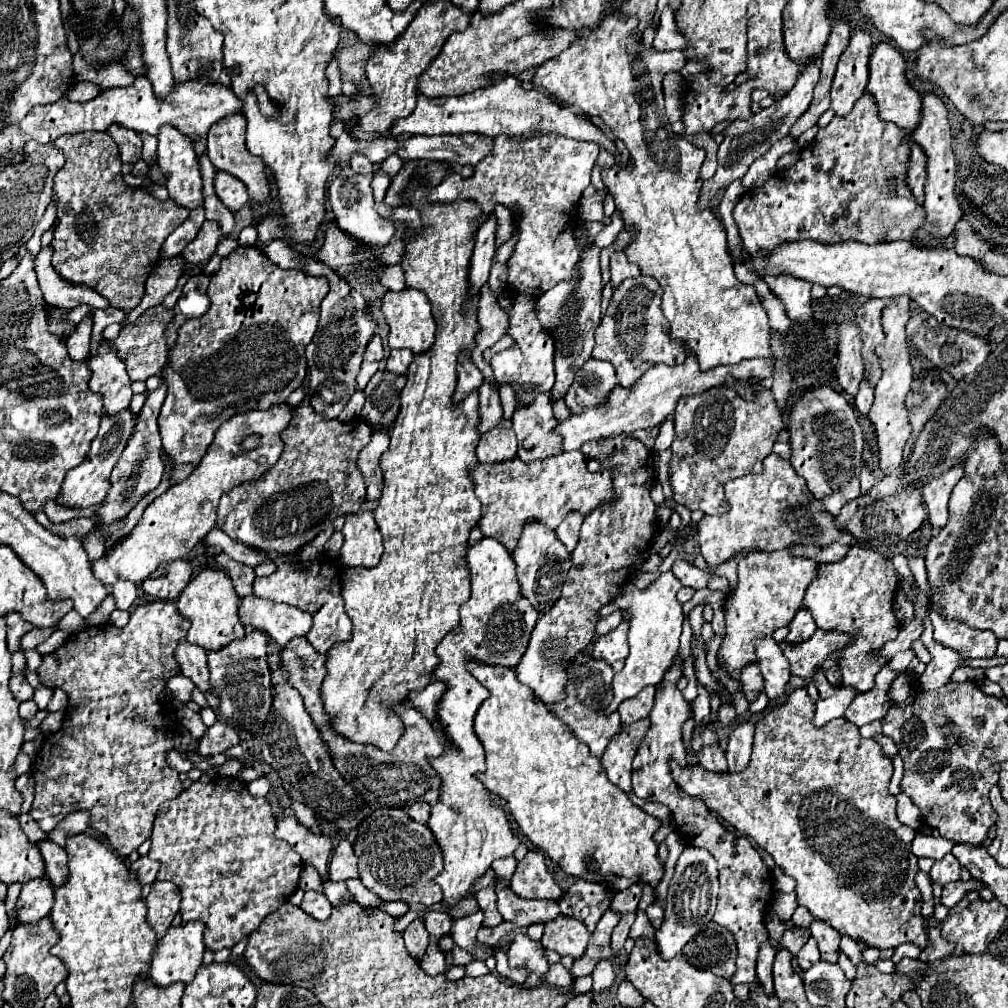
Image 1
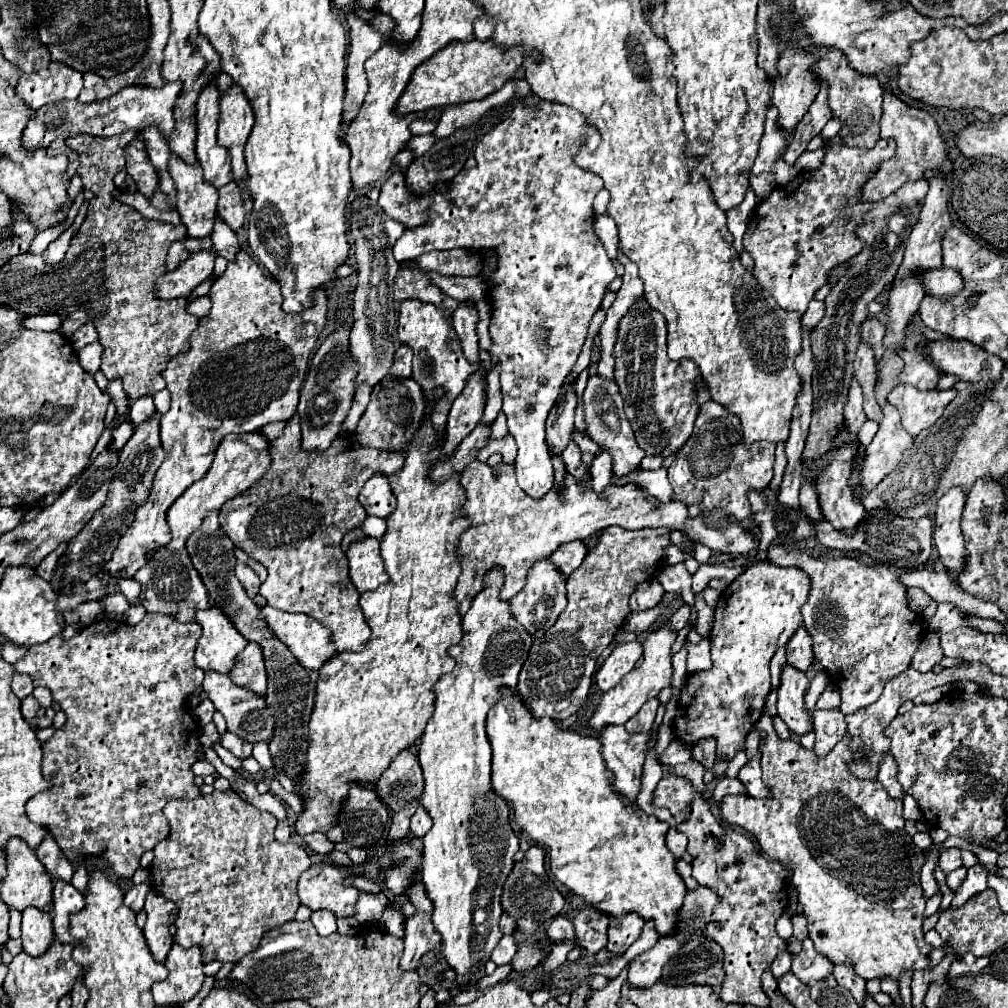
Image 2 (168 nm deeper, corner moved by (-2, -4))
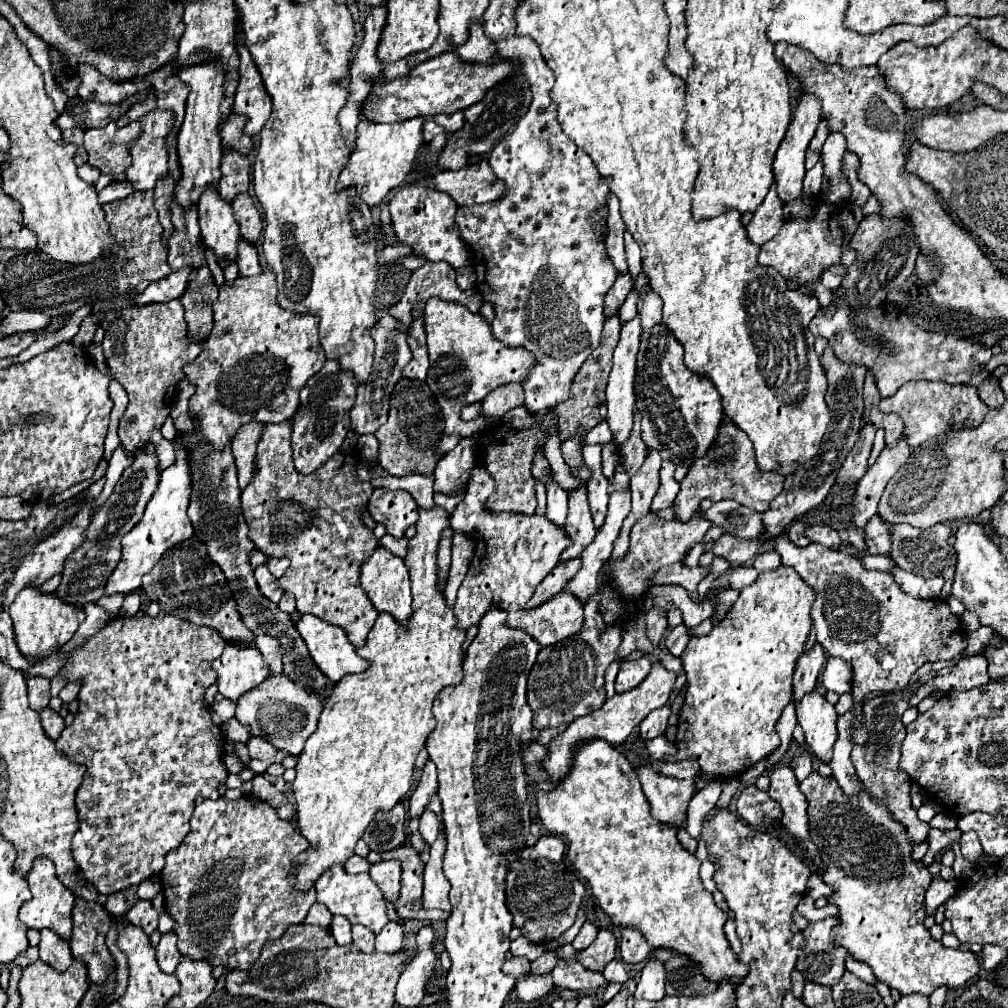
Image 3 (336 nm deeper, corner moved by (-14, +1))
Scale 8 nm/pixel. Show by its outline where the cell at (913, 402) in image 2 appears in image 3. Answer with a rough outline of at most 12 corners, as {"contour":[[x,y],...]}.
{"contour":[[908,381],[880,401],[904,421],[910,447],[988,407],[970,385]]}

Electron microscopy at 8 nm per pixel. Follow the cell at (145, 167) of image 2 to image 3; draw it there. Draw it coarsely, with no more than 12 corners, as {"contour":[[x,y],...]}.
{"contour":[[166,177],[154,189],[154,207],[168,241],[174,227],[170,205],[176,181]]}

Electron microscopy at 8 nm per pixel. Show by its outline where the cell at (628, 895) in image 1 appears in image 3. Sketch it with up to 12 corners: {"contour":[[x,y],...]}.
{"contour":[[622,929],[620,953],[626,963],[642,963],[652,947],[632,929]]}

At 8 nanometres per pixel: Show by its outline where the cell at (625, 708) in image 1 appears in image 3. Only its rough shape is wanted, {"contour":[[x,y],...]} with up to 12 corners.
{"contour":[[670,707],[654,709],[640,723],[644,741],[656,739],[668,727]]}

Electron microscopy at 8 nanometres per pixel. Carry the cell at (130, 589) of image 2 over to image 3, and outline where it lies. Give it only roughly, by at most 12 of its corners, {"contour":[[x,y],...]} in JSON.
{"contour":[[140,593],[124,599],[120,615],[134,617],[142,607]]}

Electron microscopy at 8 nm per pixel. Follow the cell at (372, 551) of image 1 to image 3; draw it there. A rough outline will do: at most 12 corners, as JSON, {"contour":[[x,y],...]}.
{"contour":[[380,547],[360,581],[372,605],[408,625],[410,579],[404,561]]}

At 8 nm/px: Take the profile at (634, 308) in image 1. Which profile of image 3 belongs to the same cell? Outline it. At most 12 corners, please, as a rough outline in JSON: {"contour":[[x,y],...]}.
{"contour":[[656,325],[636,409],[648,449],[690,467],[724,421],[720,393]]}

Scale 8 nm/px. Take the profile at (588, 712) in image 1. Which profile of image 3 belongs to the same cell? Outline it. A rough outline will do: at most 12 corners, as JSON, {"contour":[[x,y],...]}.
{"contour":[[652,765],[636,773],[654,817],[686,827],[696,781],[658,775]]}

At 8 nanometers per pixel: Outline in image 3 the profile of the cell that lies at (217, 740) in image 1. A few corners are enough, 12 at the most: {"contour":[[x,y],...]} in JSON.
{"contour":[[262,737],[248,741],[252,759],[274,759],[278,749]]}

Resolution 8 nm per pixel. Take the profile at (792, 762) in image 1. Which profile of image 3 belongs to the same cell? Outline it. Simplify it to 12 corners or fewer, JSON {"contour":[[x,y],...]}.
{"contour":[[800,783],[836,945],[900,995],[980,971],[924,927],[928,867],[868,791]]}

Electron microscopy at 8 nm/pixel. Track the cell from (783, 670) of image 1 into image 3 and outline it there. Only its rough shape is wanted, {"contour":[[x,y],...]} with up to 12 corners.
{"contour":[[810,693],[796,705],[810,753],[830,763],[836,711]]}

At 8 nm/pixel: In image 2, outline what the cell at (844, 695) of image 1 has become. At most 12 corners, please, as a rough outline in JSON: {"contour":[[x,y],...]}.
{"contour":[[838,708],[814,710],[814,752],[828,754],[846,732]]}

